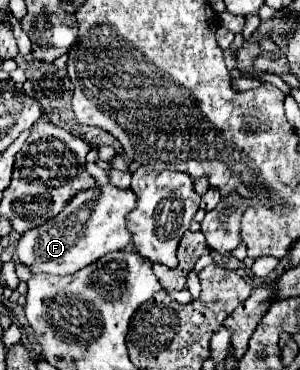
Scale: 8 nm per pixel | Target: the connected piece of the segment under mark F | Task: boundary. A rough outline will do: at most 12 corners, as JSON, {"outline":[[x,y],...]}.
{"outline":[[94,184],[24,232],[16,260],[66,276],[132,242],[132,188]]}

